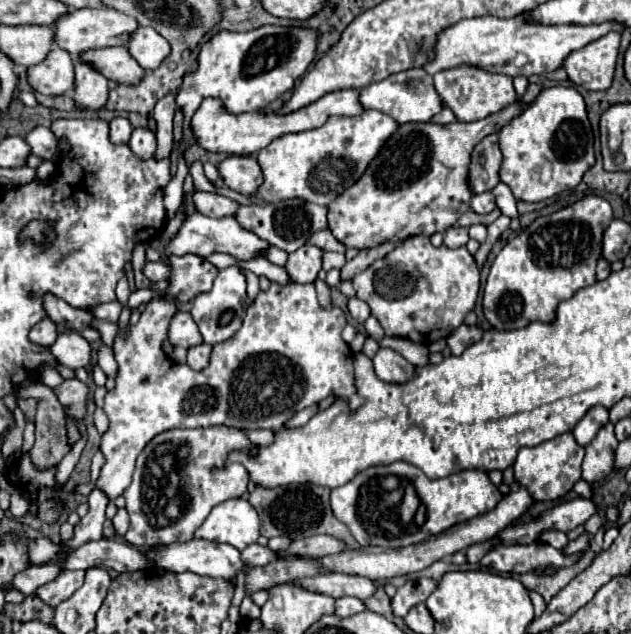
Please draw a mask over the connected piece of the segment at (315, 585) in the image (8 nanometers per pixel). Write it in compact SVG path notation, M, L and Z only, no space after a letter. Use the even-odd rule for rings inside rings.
M326 573L326 575L314 575L308 579L298 579L298 585L310 589L310 591L320 591L332 597L344 597L344 595L354 595L360 599L368 599L376 593L376 583L360 577L360 575L344 575L344 573Z

